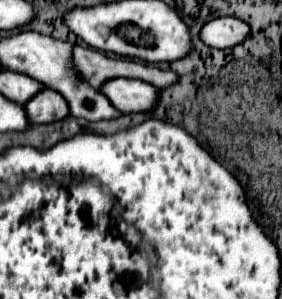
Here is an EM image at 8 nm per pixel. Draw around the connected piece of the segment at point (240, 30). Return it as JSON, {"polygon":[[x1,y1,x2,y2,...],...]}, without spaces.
{"polygon":[[218,17,200,29,200,41,214,49,226,49,242,43,250,35,248,25,236,17]]}

